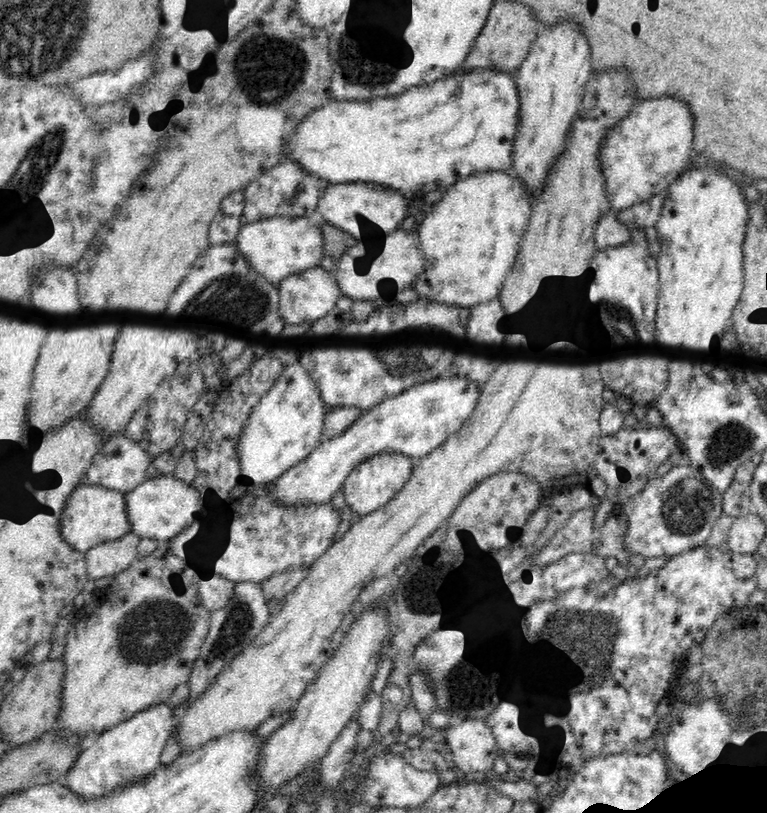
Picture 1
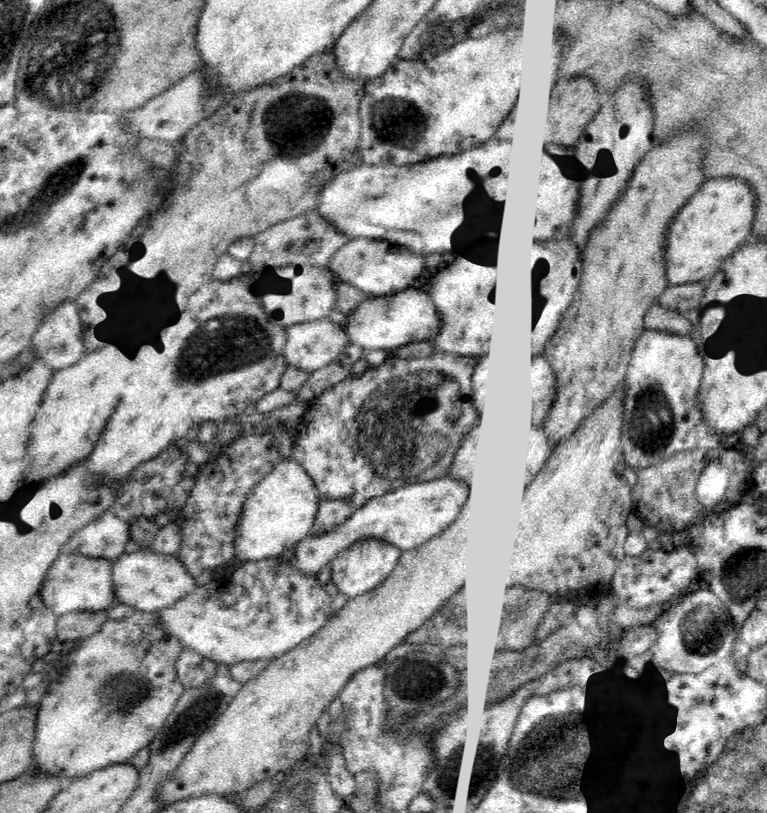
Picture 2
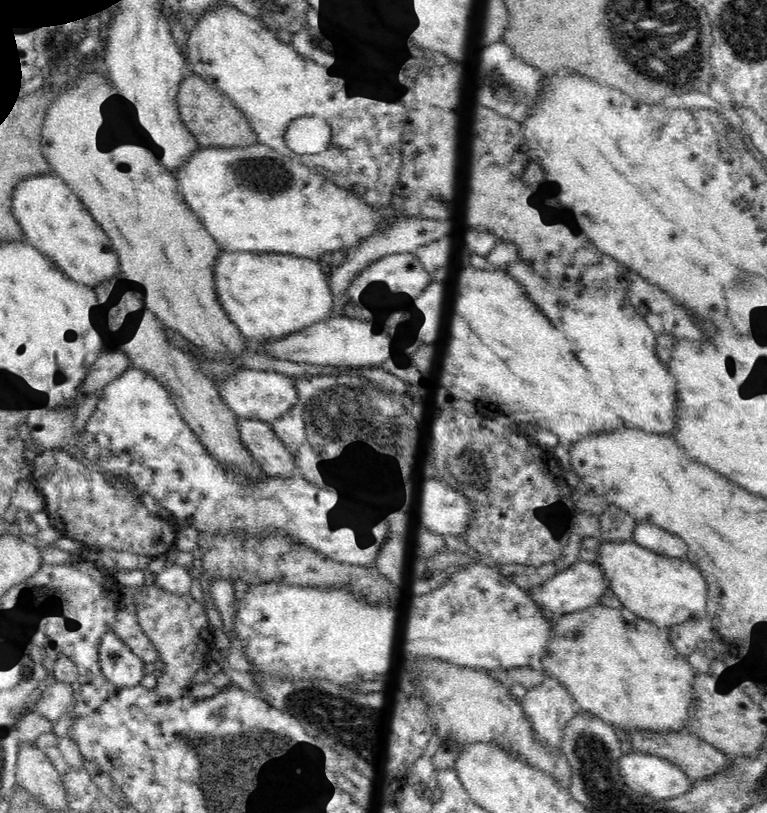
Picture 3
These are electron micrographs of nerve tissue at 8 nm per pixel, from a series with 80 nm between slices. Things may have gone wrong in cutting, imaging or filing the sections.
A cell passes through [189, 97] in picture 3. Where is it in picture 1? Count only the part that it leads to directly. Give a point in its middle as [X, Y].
[504, 39]

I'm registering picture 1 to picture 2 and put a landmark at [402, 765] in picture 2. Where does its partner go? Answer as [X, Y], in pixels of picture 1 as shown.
[425, 676]

